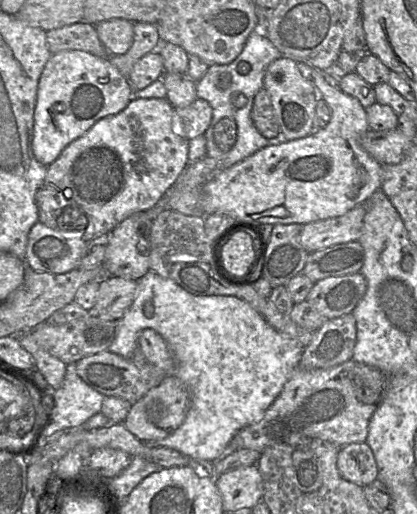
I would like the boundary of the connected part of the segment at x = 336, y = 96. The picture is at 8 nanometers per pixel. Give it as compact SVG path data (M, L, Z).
M298 63L298 69L302 73L302 75L317 90L319 98L324 99L327 102L328 106L330 107L331 118L328 124L322 129L318 129L316 131L313 130L312 133L305 138L290 140L290 141L281 139L281 142L279 142L278 144L268 145L256 151L252 155L243 159L242 161L238 162L237 164L217 172L208 182L206 182L201 187L200 208L204 216L211 215L214 213L223 213L223 214L230 215L236 221L250 222L250 223L256 223L260 225L262 224L306 225L308 223L342 216L346 214L348 211L357 207L358 205L366 204L366 200L369 199L376 191L381 189L382 165L378 163L375 159L373 159L363 149L360 143L360 139L362 135L369 130L366 110L363 108L363 106L360 104L360 102L356 98L345 94L338 87L334 87L330 85L324 77L324 70L314 68L305 63Z

